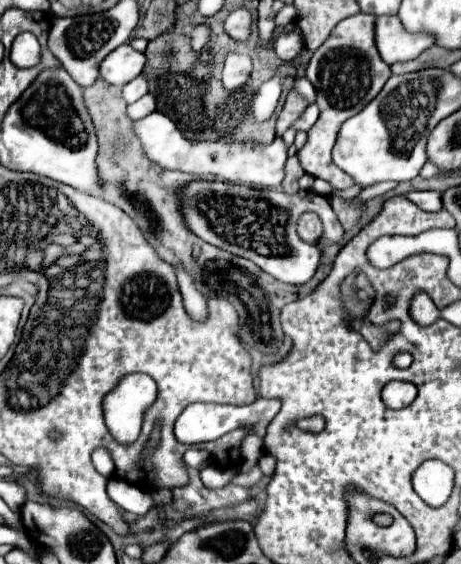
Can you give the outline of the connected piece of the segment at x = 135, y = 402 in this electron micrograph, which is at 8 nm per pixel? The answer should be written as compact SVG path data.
M145 373L123 375L103 399L103 417L119 443L133 443L141 433L141 417L155 401L155 381Z

